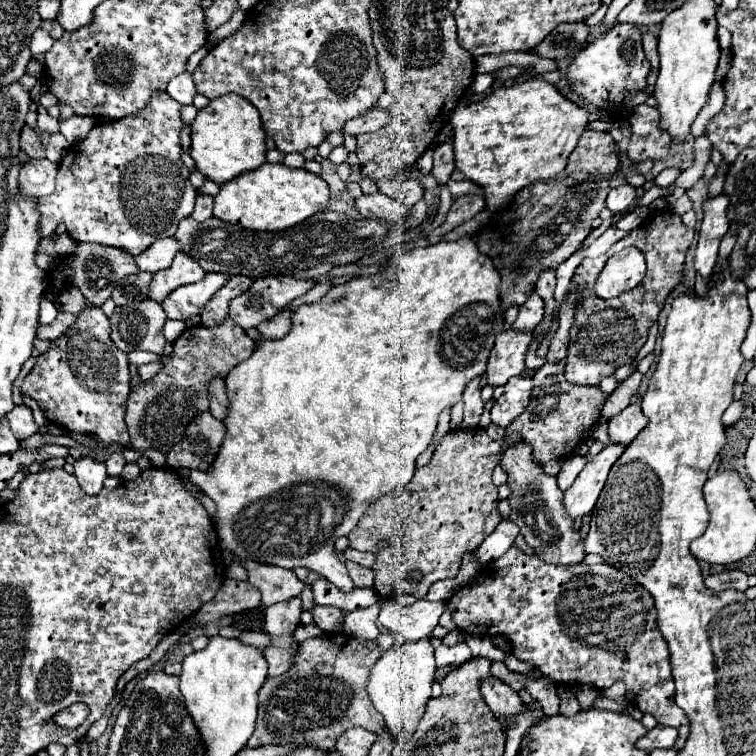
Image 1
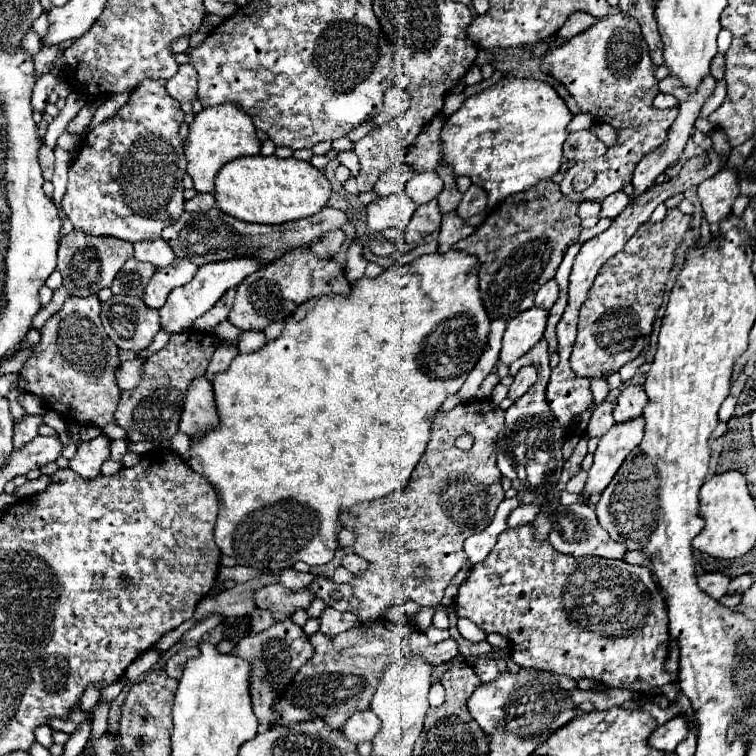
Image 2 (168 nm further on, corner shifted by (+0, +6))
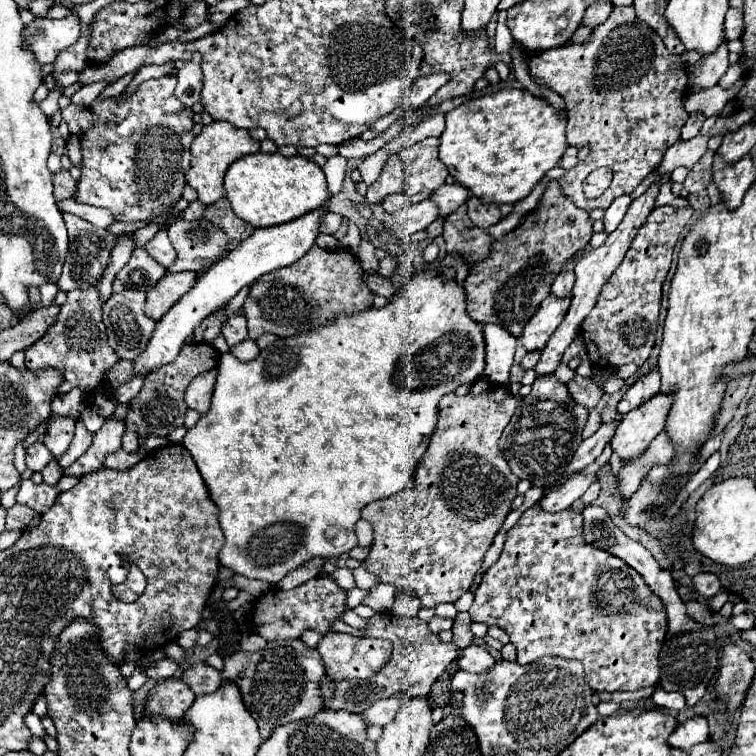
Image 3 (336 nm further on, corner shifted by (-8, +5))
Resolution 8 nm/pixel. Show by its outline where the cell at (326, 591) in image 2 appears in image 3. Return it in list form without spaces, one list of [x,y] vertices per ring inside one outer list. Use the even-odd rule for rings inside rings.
[[[349,589],[347,591],[347,605],[349,605],[349,609],[353,609],[353,607],[357,607],[359,603],[363,603],[365,601],[365,597],[369,595],[369,591],[363,591],[363,589]]]

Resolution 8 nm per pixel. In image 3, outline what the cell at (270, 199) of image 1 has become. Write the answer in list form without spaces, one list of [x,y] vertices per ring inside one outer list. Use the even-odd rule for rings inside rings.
[[[253,153],[237,159],[225,175],[225,191],[231,209],[239,219],[253,227],[271,227],[293,221],[329,201],[325,173],[311,159],[293,155],[283,157],[279,153]]]

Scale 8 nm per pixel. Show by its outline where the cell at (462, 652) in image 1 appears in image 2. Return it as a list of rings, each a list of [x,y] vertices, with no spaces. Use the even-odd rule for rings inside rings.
[[[379,618],[373,622],[359,624],[339,636],[323,636],[315,632],[309,636],[311,646],[315,648],[315,656],[299,668],[291,684],[283,692],[283,700],[275,702],[275,712],[279,712],[279,720],[275,726],[287,726],[291,722],[309,722],[321,718],[327,722],[329,728],[343,728],[347,718],[355,712],[363,712],[371,704],[371,696],[377,686],[377,678],[381,676],[383,668],[399,658],[419,654],[429,664],[437,666],[441,662],[453,660],[459,650],[453,638],[447,638],[439,644],[429,644],[427,636],[415,630],[413,626],[397,626],[387,618]]]

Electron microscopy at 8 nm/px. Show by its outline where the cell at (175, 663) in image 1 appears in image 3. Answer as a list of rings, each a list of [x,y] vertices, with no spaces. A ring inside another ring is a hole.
[[[199,663],[183,673],[183,681],[187,681],[195,695],[207,695],[221,685],[221,673],[205,663]]]

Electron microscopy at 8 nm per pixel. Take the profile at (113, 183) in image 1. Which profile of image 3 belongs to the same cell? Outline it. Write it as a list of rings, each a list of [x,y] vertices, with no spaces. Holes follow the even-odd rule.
[[[165,75],[161,79],[149,79],[145,83],[141,83],[131,95],[119,95],[119,97],[109,97],[109,99],[101,99],[97,97],[91,105],[89,105],[89,111],[97,115],[97,121],[93,123],[93,127],[89,131],[85,131],[81,135],[81,155],[83,155],[83,171],[81,171],[81,179],[79,179],[79,191],[77,191],[77,201],[79,203],[87,203],[87,205],[95,205],[95,207],[105,207],[105,209],[111,209],[113,215],[117,217],[117,221],[127,221],[127,223],[137,223],[137,221],[161,221],[159,229],[165,229],[171,221],[175,221],[177,217],[165,217],[163,211],[167,211],[175,201],[181,199],[181,193],[183,193],[183,187],[185,187],[185,171],[189,169],[189,161],[191,161],[191,153],[189,153],[189,145],[191,141],[195,139],[193,135],[193,111],[191,107],[183,105],[175,95],[175,83],[177,79],[173,75]]]

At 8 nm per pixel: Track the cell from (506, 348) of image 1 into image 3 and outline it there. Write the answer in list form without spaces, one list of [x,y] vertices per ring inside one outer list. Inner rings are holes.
[[[551,293],[543,299],[537,313],[525,325],[523,335],[521,335],[521,341],[523,341],[527,351],[543,349],[543,345],[547,345],[551,333],[561,325],[563,317],[565,317],[565,313],[567,313],[567,309],[571,305],[569,299],[571,299],[571,295],[555,297]]]

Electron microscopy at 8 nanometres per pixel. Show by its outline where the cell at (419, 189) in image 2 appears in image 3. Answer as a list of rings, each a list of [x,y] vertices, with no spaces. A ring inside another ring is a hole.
[[[453,183],[453,185],[441,185],[435,191],[435,195],[431,197],[431,201],[435,201],[439,205],[439,215],[447,217],[455,209],[459,209],[459,205],[465,205],[469,197],[471,197],[471,193],[465,187],[461,187],[459,183]]]

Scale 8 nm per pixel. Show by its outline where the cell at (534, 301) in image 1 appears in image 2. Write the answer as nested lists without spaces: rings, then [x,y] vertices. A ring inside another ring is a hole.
[[[549,280],[547,284],[543,284],[537,290],[537,294],[535,294],[535,306],[551,310],[551,306],[557,302],[557,298],[559,298],[559,288],[557,288],[555,280]]]

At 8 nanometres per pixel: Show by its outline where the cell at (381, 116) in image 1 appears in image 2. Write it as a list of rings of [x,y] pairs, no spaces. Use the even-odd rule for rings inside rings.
[[[389,88],[385,92],[385,104],[383,104],[383,112],[379,112],[377,116],[371,118],[371,124],[377,126],[377,124],[383,124],[385,120],[389,118],[395,118],[399,116],[401,112],[405,112],[409,108],[409,94],[401,88]]]

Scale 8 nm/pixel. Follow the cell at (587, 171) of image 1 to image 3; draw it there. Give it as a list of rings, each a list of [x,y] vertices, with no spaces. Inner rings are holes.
[[[551,181],[537,209],[533,209],[515,231],[495,241],[485,261],[469,269],[465,281],[469,317],[481,325],[501,325],[511,335],[521,337],[523,327],[549,295],[553,279],[563,271],[569,259],[583,253],[591,235],[589,213],[571,203],[569,197],[561,193],[559,183]]]

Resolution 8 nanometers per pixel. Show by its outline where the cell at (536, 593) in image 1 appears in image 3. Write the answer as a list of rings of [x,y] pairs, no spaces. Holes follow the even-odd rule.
[[[537,503],[535,507],[527,509],[521,515],[517,525],[507,531],[507,539],[505,539],[505,547],[501,551],[501,557],[485,571],[483,583],[475,591],[475,601],[471,605],[469,615],[471,615],[473,621],[481,621],[485,625],[501,627],[511,637],[511,643],[517,649],[517,663],[519,665],[529,665],[531,661],[535,661],[541,655],[557,655],[557,657],[563,657],[563,659],[581,661],[583,667],[585,667],[585,681],[591,685],[593,691],[609,691],[609,693],[613,693],[613,691],[637,691],[641,687],[651,687],[659,681],[657,657],[659,657],[659,651],[663,647],[663,639],[665,639],[665,633],[667,633],[667,613],[663,611],[659,597],[655,597],[655,593],[651,593],[651,589],[645,585],[643,577],[635,569],[631,569],[619,557],[607,553],[605,549],[599,549],[599,547],[585,543],[585,539],[583,539],[583,515],[575,513],[573,509],[565,509],[561,513],[547,513],[547,511],[539,509],[539,503]]]

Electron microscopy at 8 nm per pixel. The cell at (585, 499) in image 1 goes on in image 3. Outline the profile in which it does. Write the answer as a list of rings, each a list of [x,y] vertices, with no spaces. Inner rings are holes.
[[[657,393],[651,401],[645,401],[639,409],[633,409],[623,417],[611,439],[611,447],[619,453],[621,461],[639,457],[639,453],[643,453],[647,445],[663,431],[667,409],[671,409],[671,397]]]

